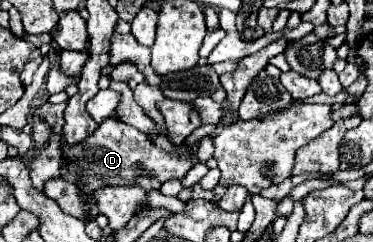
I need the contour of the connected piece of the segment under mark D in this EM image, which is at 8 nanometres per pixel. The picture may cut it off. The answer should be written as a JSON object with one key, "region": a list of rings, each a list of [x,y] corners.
{"region":[[[106,118],[94,134],[86,138],[86,142],[68,144],[60,140],[60,174],[64,180],[72,184],[80,184],[84,190],[96,192],[104,186],[134,186],[136,178],[148,174],[158,182],[166,182],[170,178],[184,178],[186,172],[192,168],[190,156],[170,156],[156,148],[142,132],[130,128],[122,120]]]}

